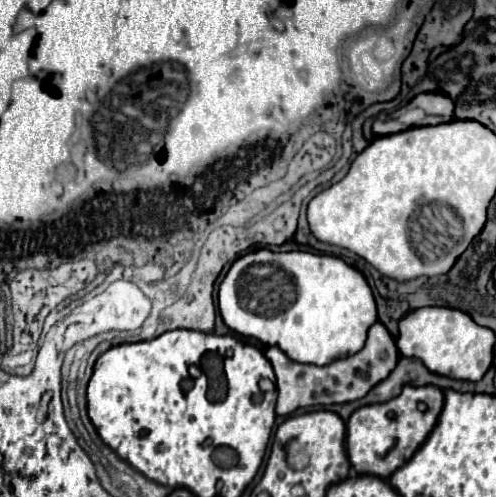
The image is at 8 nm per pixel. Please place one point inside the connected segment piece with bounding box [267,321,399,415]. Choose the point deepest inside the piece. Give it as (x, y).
(299, 385)

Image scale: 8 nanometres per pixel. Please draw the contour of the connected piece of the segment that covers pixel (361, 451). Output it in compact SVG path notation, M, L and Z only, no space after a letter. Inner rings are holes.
M435 385L405 387L401 395L387 403L357 409L347 421L347 455L355 471L387 479L397 467L409 461L433 431L443 409L443 399L443 391Z

